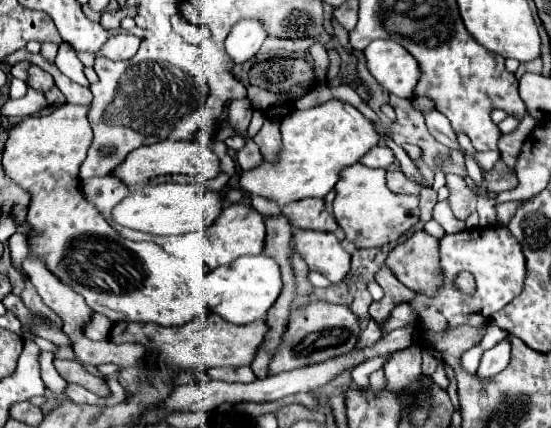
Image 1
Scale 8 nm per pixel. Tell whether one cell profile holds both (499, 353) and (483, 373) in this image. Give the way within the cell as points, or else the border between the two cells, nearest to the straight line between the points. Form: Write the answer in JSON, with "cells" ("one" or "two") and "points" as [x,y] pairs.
{"cells":"one","points":[[487,362]]}

